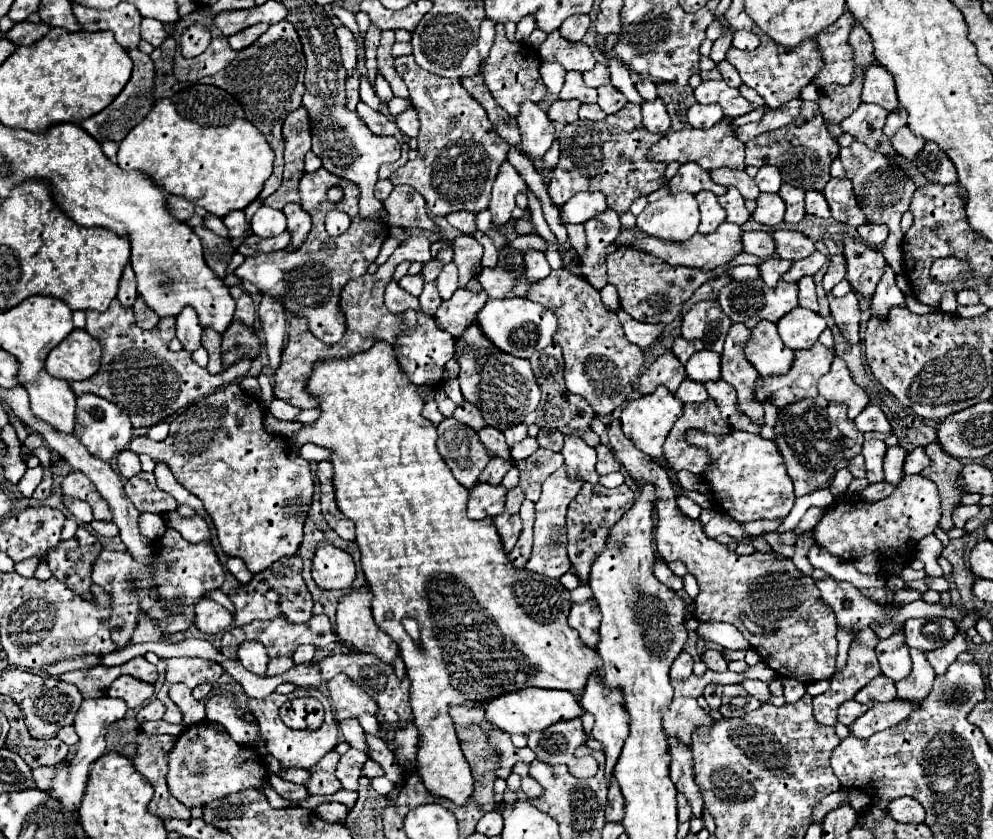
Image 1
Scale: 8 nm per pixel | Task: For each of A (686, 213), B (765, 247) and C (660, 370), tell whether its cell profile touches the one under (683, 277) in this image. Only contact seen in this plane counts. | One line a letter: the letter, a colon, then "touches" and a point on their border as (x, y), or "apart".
A: apart
B: touches (752, 254)
C: apart

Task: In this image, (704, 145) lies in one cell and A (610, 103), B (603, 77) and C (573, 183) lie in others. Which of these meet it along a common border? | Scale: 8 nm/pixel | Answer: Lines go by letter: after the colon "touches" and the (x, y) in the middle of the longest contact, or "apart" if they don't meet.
A: apart
B: apart
C: touches (650, 148)

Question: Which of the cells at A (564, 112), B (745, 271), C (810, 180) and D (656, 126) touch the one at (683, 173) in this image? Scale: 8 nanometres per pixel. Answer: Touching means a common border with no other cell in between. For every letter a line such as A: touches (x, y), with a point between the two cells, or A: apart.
A: apart
B: apart
C: apart
D: apart

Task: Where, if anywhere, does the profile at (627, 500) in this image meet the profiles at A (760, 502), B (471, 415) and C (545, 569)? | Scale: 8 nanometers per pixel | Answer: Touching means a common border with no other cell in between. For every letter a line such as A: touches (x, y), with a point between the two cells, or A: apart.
A: apart
B: apart
C: touches (565, 527)

